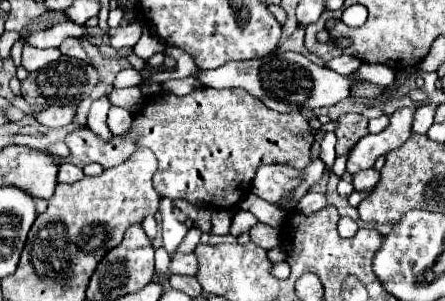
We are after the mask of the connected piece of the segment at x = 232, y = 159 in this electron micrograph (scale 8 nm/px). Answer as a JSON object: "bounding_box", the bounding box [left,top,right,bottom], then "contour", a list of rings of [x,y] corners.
{"bounding_box":[59,88,313,208],"contour":[[[199,88],[187,96],[161,94],[161,96],[145,98],[143,108],[133,116],[133,124],[129,132],[121,136],[113,136],[109,142],[101,140],[89,128],[73,130],[65,138],[65,142],[69,146],[69,160],[59,158],[59,162],[73,162],[79,168],[91,162],[99,162],[103,168],[113,168],[125,162],[135,148],[147,146],[153,150],[153,154],[159,160],[159,168],[153,176],[153,188],[161,198],[171,198],[171,200],[183,198],[191,204],[207,202],[213,208],[231,208],[243,198],[245,188],[249,194],[251,180],[261,164],[279,162],[295,168],[305,168],[311,162],[313,130],[309,126],[309,120],[301,112],[285,112],[285,114],[273,112],[271,108],[265,108],[261,100],[249,96],[249,92],[243,92],[241,88],[225,88],[225,90]]]}

